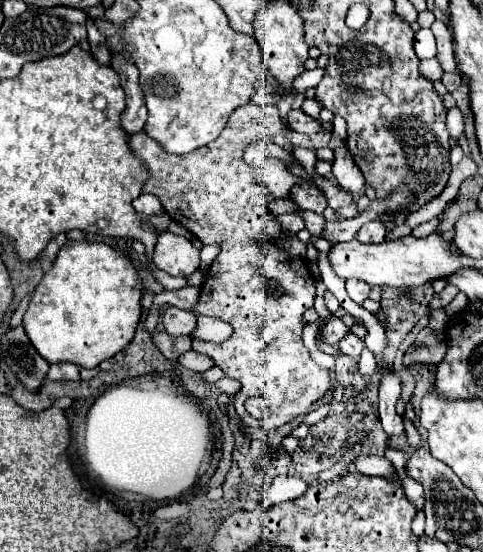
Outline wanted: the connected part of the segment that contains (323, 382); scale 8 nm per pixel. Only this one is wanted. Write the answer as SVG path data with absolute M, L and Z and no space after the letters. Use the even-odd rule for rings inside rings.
M247 103L231 113L225 129L215 141L187 155L165 153L145 131L131 135L131 149L143 159L143 163L151 173L143 191L159 197L167 215L177 223L181 223L183 227L187 227L201 243L221 247L219 255L213 259L207 271L205 283L201 285L201 295L193 307L193 313L219 317L227 321L233 327L233 335L223 343L207 343L193 337L193 349L213 357L215 365L223 369L227 377L233 377L243 385L241 391L235 395L237 415L245 425L263 427L263 429L279 427L299 415L305 415L309 407L315 401L319 401L331 387L329 369L319 367L311 359L301 339L301 331L303 331L301 317L309 307L313 307L313 301L315 301L315 277L309 273L309 265L305 257L291 255L279 247L277 239L283 237L283 229L281 229L281 223L277 221L277 215L269 209L273 195L269 193L267 187L263 187L253 177L253 169L243 161L243 153L247 145L255 141L273 141L273 135L283 135L285 131L287 131L287 125L283 123L279 109L275 105L259 107L255 103ZM251 397L269 399L269 407L271 407L269 419L259 421L245 411L245 401Z

